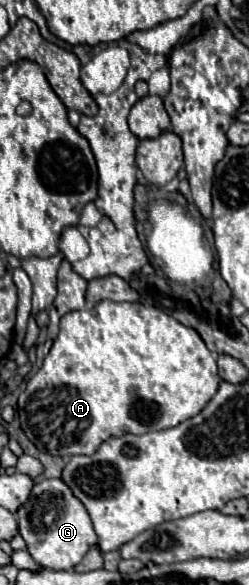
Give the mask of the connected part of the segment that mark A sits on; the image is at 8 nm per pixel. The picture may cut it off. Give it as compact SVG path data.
M103 300L89 310L69 312L61 318L59 336L43 366L19 394L17 412L25 436L37 450L61 458L75 454L91 456L111 436L165 430L197 416L217 392L219 382L215 356L193 328L183 326L155 306Z

